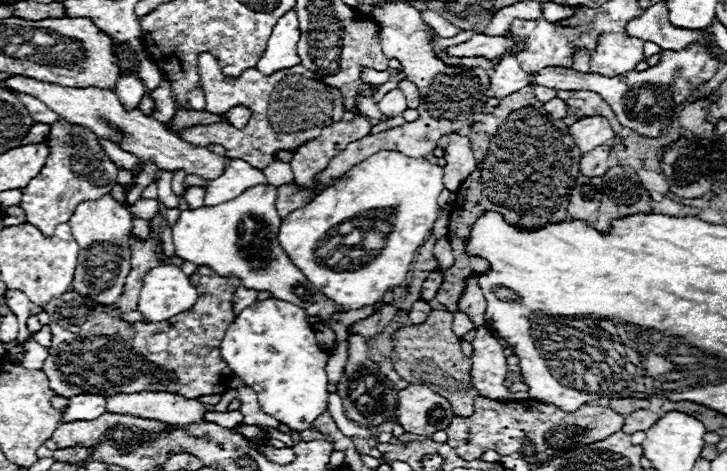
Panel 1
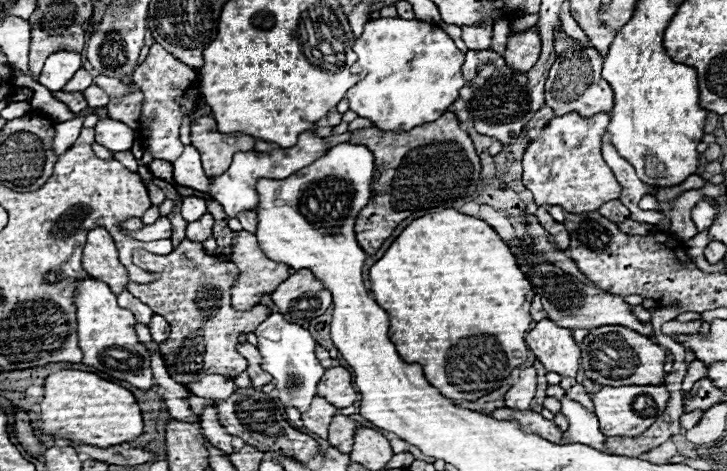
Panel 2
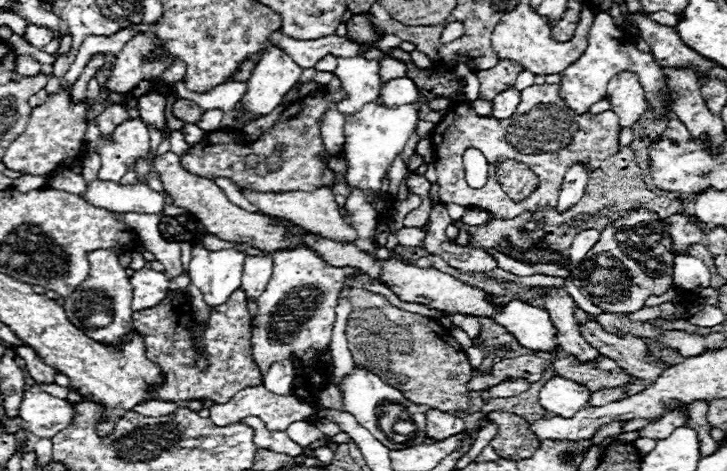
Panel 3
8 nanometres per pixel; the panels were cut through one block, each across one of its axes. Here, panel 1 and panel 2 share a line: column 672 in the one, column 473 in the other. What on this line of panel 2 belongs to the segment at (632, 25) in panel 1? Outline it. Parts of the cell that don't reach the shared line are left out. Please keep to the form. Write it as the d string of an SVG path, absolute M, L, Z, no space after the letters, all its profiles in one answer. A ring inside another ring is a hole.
M484 22L480 26L462 28L462 40L470 50L488 50L492 46L492 24Z

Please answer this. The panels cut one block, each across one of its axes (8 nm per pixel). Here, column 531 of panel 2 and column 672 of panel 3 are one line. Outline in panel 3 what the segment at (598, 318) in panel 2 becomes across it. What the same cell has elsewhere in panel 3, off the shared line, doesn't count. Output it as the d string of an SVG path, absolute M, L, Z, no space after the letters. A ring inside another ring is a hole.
M636 208L608 224L580 266L566 272L566 278L604 312L630 314L640 310L650 294L662 294L672 286L672 266L674 252L668 224L656 212Z

